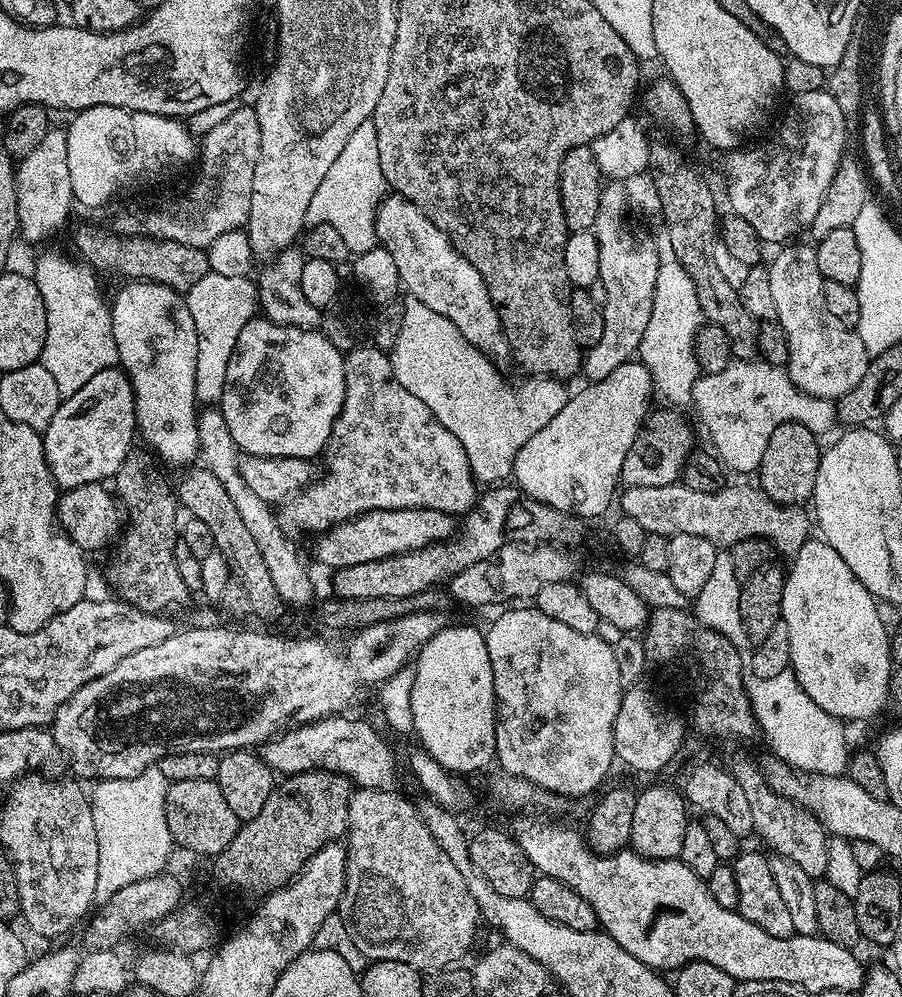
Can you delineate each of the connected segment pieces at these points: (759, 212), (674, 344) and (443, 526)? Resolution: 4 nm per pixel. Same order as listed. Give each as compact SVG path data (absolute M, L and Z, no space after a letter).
M826 90L795 94L791 97L792 105L780 124L773 140L760 144L757 148L741 146L731 152L723 153L724 176L728 179L728 204L731 215L746 218L754 230L758 230L765 245L783 245L791 241L791 236L799 234L803 228L812 228L814 214L822 206L824 196L831 190L841 162L846 158L844 147L848 144L850 122L842 114L842 106Z
M661 251L650 322L646 322L646 334L642 334L638 360L650 370L655 391L659 395L661 392L669 405L692 404L692 391L702 375L696 361L696 336L701 327L702 315L694 282L671 251Z
M404 508L401 511L370 511L328 529L317 540L316 558L330 570L384 560L451 539L457 529L455 517L433 508Z

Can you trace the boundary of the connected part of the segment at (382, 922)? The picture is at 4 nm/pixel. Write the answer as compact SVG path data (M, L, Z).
M357 787L350 798L350 814L348 815L348 830L346 833L346 851L348 854L348 872L352 874L352 920L356 920L356 928L360 932L372 932L372 936L380 936L380 940L360 940L364 944L362 954L369 962L377 960L389 960L390 962L406 962L416 972L427 974L429 972L441 972L447 968L459 965L460 960L472 948L476 940L476 923L481 923L482 917L478 910L478 902L470 894L470 886L466 886L466 878L458 872L457 867L450 862L442 847L435 841L426 828L423 818L418 814L418 808L411 804L404 796L399 796L399 791L385 790L382 788L361 788Z

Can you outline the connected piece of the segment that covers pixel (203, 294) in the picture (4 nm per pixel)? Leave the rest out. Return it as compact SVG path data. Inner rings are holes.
M215 270L209 271L207 276L203 276L198 282L194 282L194 286L186 294L186 300L188 300L188 313L186 313L187 319L192 325L192 330L196 338L196 377L194 378L194 390L196 391L196 397L199 403L204 406L216 406L219 405L222 398L223 391L226 387L226 368L230 363L230 356L236 349L236 343L238 342L238 334L242 334L242 326L246 326L246 322L250 322L254 318L254 312L252 312L252 304L254 308L254 300L248 297L248 292L244 288L228 288L230 284L229 277L220 276Z

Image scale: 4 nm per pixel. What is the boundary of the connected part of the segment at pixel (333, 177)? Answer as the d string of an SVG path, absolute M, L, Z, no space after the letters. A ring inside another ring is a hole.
M369 119L347 138L346 146L331 163L326 178L319 183L306 209L305 225L338 230L338 238L346 242L349 253L357 258L378 247L376 211L388 191L388 183L382 174L382 162L378 162L378 134L374 130L374 122Z

